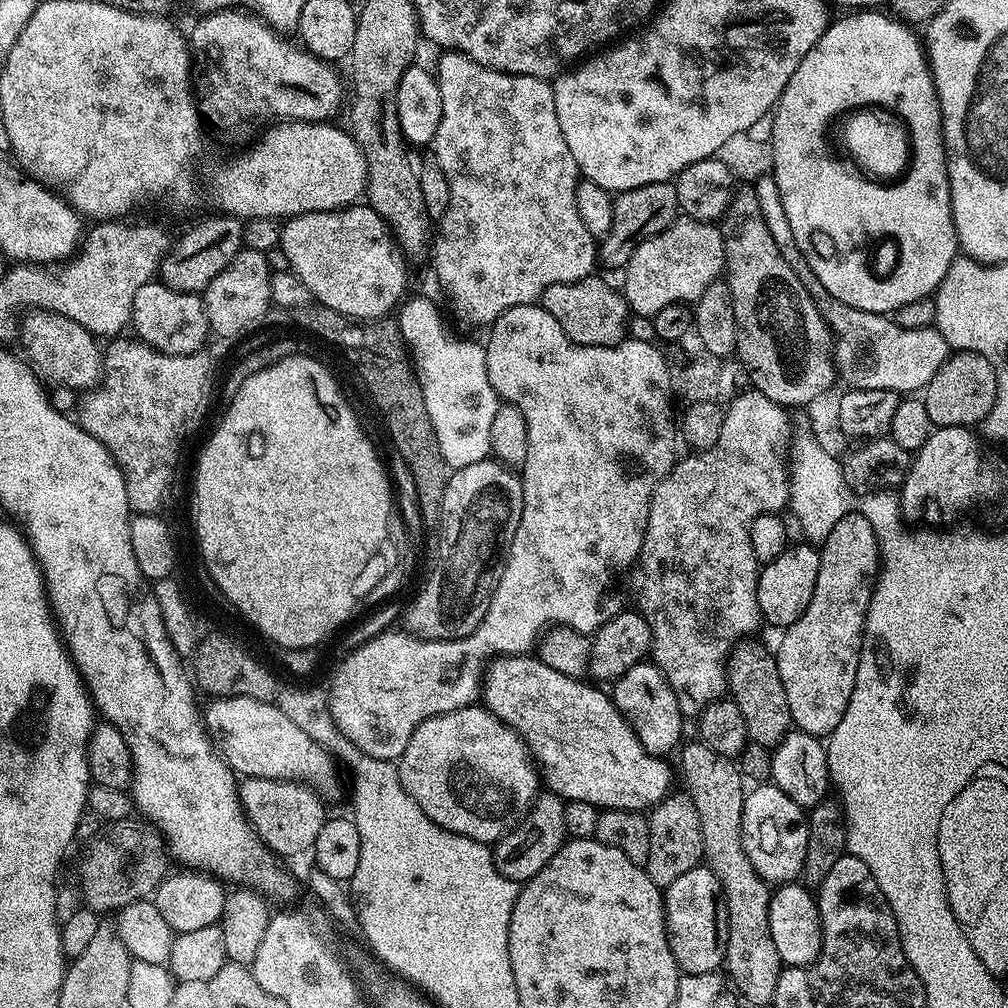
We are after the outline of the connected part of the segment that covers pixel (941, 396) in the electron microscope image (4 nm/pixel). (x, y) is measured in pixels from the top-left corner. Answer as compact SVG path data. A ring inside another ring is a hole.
M953 351L948 361L930 378L930 382L922 390L922 399L926 406L926 414L930 414L930 422L933 429L937 428L972 428L983 425L984 419L990 414L990 410L996 401L998 394L998 368L992 365L993 361L987 356L977 352Z

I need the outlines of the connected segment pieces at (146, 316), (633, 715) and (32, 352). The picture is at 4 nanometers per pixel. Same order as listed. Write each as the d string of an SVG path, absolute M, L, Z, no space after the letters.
M153 282L142 286L142 290L138 290L138 294L134 296L131 327L136 328L135 335L144 343L149 344L162 354L170 354L171 356L189 356L201 351L205 347L204 343L207 342L208 336L210 337L208 315L204 309L203 299L197 293L179 292L166 286L163 282Z
M641 662L630 666L630 670L626 670L626 674L622 674L611 685L610 695L616 709L624 715L625 722L634 730L638 742L642 742L642 746L651 756L664 758L669 755L667 752L677 751L686 717L680 710L674 690L655 664Z
M39 310L32 315L22 324L22 340L24 336L24 348L28 351L31 367L45 381L53 380L64 388L95 389L106 372L101 345L96 345L99 344L97 337L65 316Z

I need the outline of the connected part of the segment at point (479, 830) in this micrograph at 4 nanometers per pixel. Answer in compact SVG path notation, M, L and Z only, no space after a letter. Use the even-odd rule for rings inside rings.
M484 706L459 708L419 724L398 767L402 786L438 827L489 846L522 823L542 788L528 745Z

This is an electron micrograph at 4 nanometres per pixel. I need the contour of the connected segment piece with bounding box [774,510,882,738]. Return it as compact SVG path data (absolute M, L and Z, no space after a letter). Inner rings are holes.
M850 510L830 530L830 534L822 541L819 549L820 565L818 566L818 582L814 582L814 598L810 598L810 606L788 628L783 629L780 645L774 648L778 674L782 678L782 690L786 690L786 702L790 702L792 723L797 729L817 738L827 738L842 722L842 714L846 714L846 706L850 702L850 694L856 688L856 671L858 658L864 641L864 613L872 597L874 581L879 577L882 567L878 538L874 534L874 526L859 511Z

